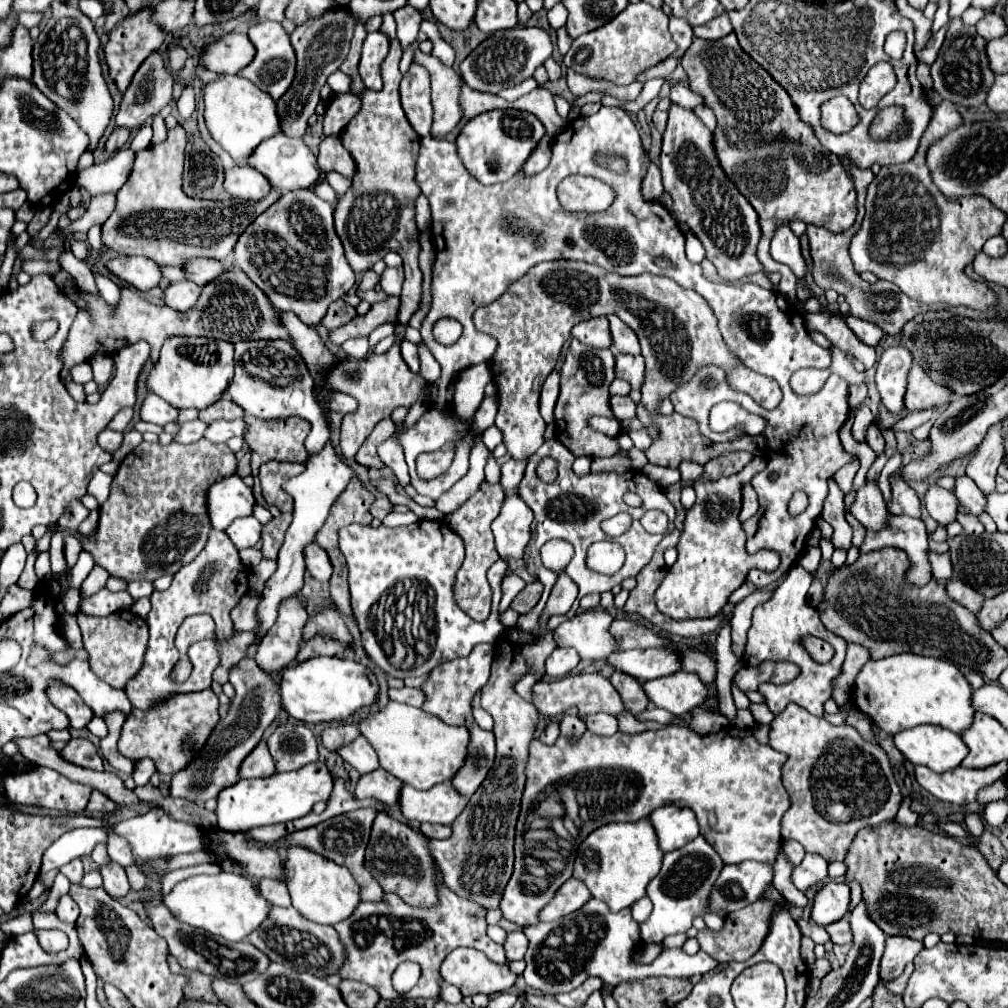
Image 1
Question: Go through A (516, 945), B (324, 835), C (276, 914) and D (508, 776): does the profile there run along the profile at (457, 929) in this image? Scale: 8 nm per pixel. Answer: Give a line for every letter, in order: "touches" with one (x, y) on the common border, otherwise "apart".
A: touches (504, 952)
B: touches (374, 901)
C: touches (341, 947)
D: touches (461, 896)

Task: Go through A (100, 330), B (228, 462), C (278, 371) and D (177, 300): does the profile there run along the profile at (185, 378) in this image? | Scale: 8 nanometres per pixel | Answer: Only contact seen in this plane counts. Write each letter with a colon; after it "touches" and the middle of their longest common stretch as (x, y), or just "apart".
A: touches (190, 336)
B: apart
C: touches (233, 369)
D: apart

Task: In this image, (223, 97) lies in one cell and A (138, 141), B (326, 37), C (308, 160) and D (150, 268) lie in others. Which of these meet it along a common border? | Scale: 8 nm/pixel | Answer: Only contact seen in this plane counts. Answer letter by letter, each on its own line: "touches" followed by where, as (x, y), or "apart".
A: apart
B: touches (277, 117)
C: touches (263, 140)
D: apart

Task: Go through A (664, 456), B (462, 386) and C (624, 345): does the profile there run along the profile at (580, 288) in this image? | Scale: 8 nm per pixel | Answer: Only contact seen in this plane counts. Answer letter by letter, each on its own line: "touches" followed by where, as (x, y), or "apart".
A: touches (647, 408)
B: touches (491, 372)
C: touches (629, 327)

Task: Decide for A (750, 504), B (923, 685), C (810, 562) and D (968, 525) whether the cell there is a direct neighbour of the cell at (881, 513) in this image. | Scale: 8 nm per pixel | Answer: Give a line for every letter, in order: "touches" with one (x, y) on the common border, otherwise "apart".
A: apart
B: apart
C: apart
D: apart

